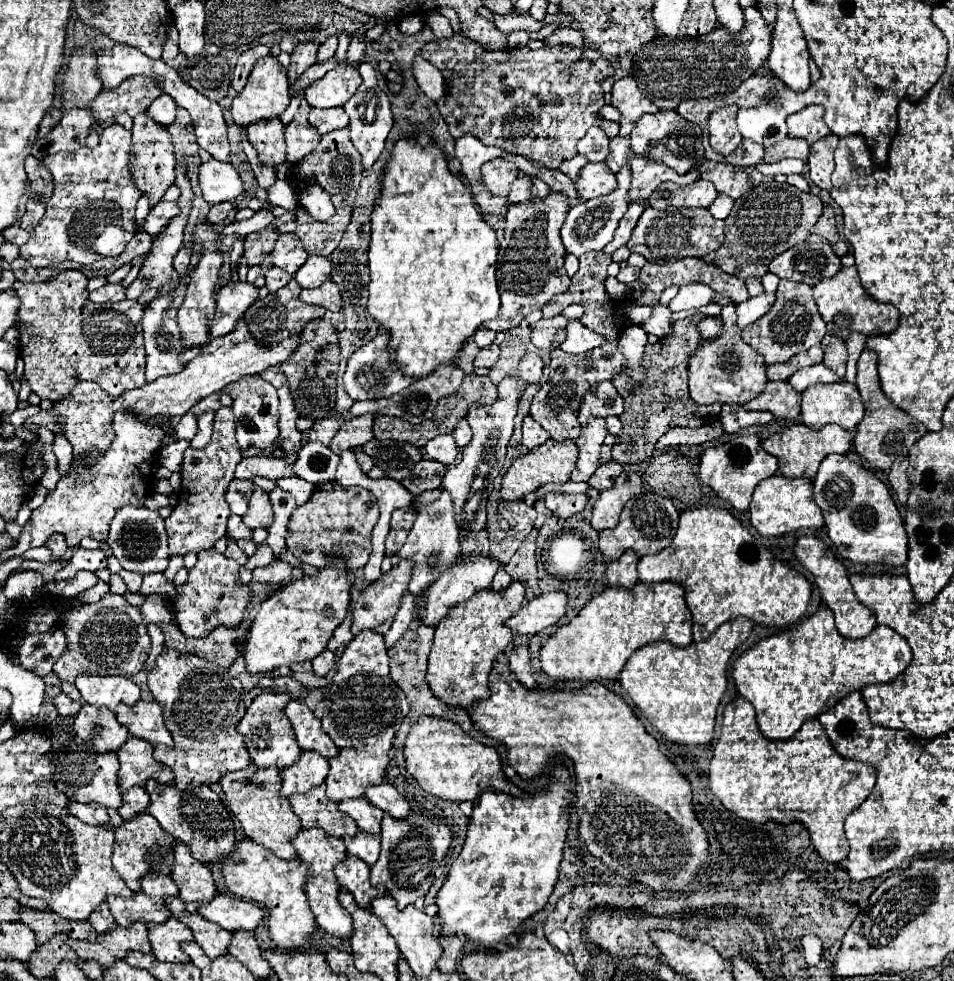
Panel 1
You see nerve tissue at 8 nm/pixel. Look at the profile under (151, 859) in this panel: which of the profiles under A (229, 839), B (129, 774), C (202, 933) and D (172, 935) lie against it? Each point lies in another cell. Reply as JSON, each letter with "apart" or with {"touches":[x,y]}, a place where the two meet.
{"A":{"touches":[161,827]},"B":"apart","C":"apart","D":"apart"}

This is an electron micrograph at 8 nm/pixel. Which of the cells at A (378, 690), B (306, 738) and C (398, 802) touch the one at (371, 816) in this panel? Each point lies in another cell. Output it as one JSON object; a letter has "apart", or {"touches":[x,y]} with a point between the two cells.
{"A":{"touches":[351,798]},"B":"apart","C":{"touches":[373,805]}}

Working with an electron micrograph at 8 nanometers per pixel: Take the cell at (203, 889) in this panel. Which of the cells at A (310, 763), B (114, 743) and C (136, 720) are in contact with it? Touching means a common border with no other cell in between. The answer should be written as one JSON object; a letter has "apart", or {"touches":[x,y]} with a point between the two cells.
{"A":"apart","B":"apart","C":"apart"}

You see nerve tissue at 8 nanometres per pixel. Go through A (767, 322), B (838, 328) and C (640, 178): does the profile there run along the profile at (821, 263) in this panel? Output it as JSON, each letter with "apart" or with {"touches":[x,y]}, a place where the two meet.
{"A":{"touches":[797,281]},"B":{"touches":[827,278]},"C":"apart"}

